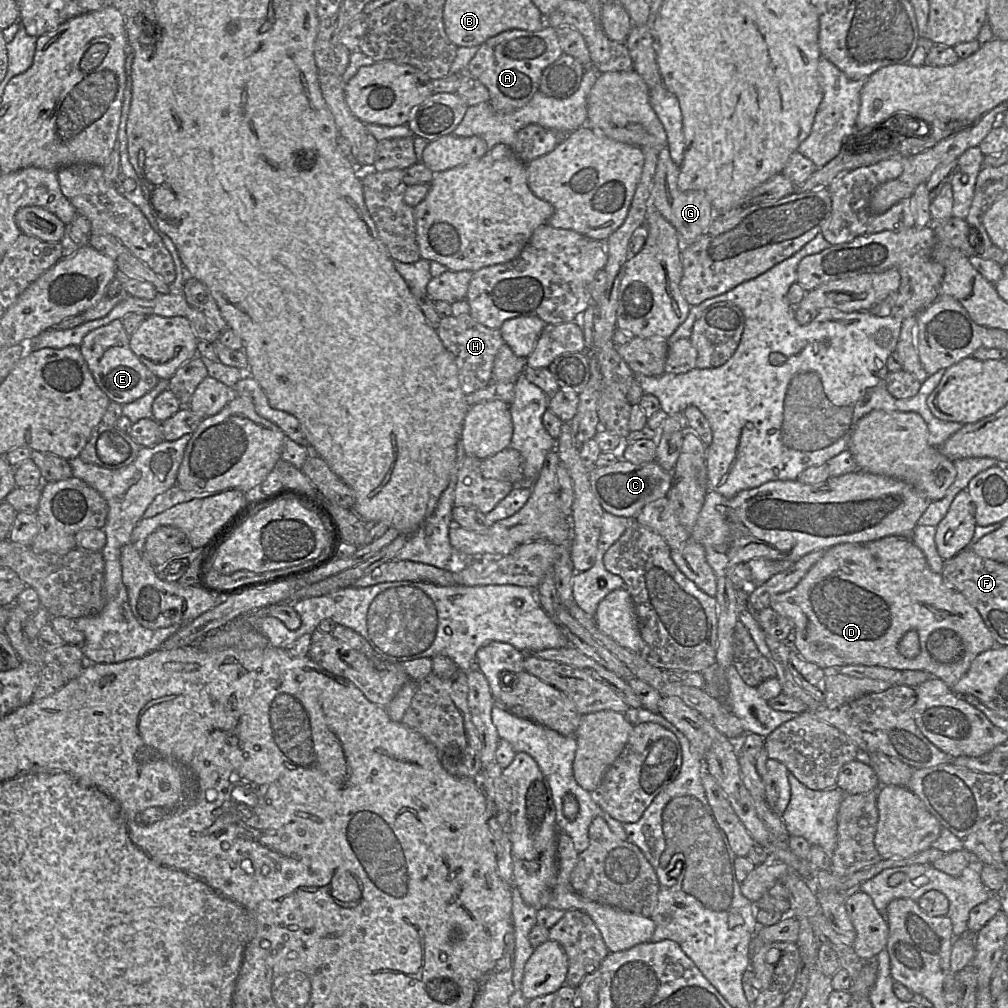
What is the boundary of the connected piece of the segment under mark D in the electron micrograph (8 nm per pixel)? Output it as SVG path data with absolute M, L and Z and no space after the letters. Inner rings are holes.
M886 536L867 543L843 543L825 550L823 557L817 561L800 582L791 590L777 594L770 601L770 608L793 622L795 634L795 647L798 654L807 662L814 663L822 668L825 673L837 673L841 666L865 665L880 666L895 670L922 670L929 672L933 677L942 680L952 688L969 670L974 659L982 652L995 646L995 639L986 627L977 609L954 588L947 584L943 576L933 572L926 560L924 553L907 537ZM909 631L916 631L919 636L919 654L912 659L904 657L899 652L899 642Z

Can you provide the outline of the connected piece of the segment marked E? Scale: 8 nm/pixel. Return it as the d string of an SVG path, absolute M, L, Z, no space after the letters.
M115 319L86 334L79 346L98 387L112 402L121 405L142 397L153 389L159 380L132 352L129 347L129 336L123 327L122 320Z

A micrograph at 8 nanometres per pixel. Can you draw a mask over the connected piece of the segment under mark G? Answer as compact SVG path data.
M667 147L658 153L657 167L651 186L650 208L662 215L676 230L682 247L692 244L705 233L715 218L710 200L703 191L681 191L677 186L680 166L676 165Z

